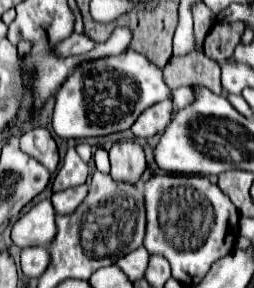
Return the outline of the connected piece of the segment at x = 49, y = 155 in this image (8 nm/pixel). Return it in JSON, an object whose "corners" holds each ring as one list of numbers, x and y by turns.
{"corners":[[31,128,19,138,19,146,25,154,35,158,39,164,43,164,49,172,55,172,59,164,59,154,57,154,57,144,51,138,49,130,45,128]]}

